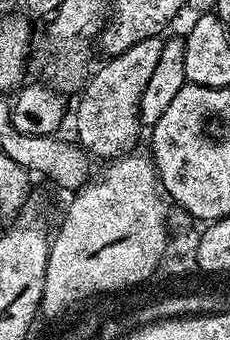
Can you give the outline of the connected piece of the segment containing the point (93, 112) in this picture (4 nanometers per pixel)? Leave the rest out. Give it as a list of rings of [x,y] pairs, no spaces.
[[[159,37],[146,38],[132,45],[130,49],[124,50],[118,55],[111,56],[92,77],[85,87],[76,107],[76,135],[79,146],[83,147],[87,154],[93,158],[100,157],[103,161],[118,159],[124,155],[131,154],[137,147],[138,135],[142,132],[140,121],[140,107],[142,93],[146,85],[150,83],[151,74],[158,65],[159,56],[164,48],[164,42]]]

